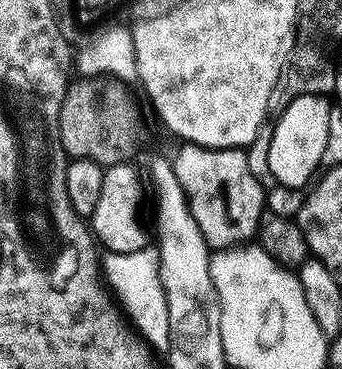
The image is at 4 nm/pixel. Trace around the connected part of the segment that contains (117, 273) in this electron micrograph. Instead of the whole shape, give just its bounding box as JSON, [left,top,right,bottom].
[103,245,168,353]

